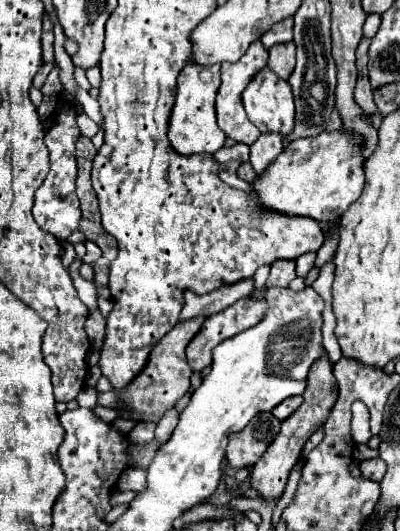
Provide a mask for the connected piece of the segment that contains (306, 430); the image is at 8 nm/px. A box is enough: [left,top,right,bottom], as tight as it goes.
[250,354,336,500]

